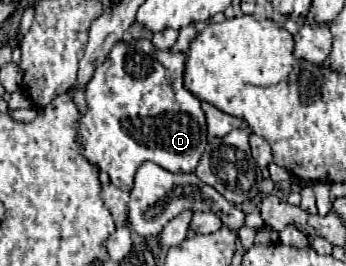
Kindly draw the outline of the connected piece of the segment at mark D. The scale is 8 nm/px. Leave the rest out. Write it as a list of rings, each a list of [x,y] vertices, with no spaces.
[[[143,39],[137,43],[117,43],[105,63],[97,67],[93,79],[85,87],[87,113],[79,121],[79,143],[85,147],[85,157],[107,171],[111,183],[123,191],[131,191],[133,177],[143,161],[151,161],[167,171],[193,173],[201,161],[207,145],[205,113],[195,95],[183,87],[183,63],[185,55],[173,55],[171,51],[159,51],[151,41]]]

